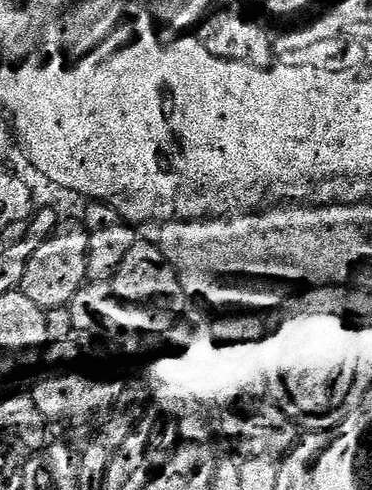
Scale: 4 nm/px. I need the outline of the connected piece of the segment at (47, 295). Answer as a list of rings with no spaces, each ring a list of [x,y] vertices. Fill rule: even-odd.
[[[80,220],[73,221],[70,225],[62,224],[31,255],[27,263],[27,271],[21,280],[20,292],[31,299],[43,310],[53,308],[63,308],[68,306],[69,300],[79,291],[87,281],[87,255],[89,254],[89,233],[85,230],[84,224]]]

